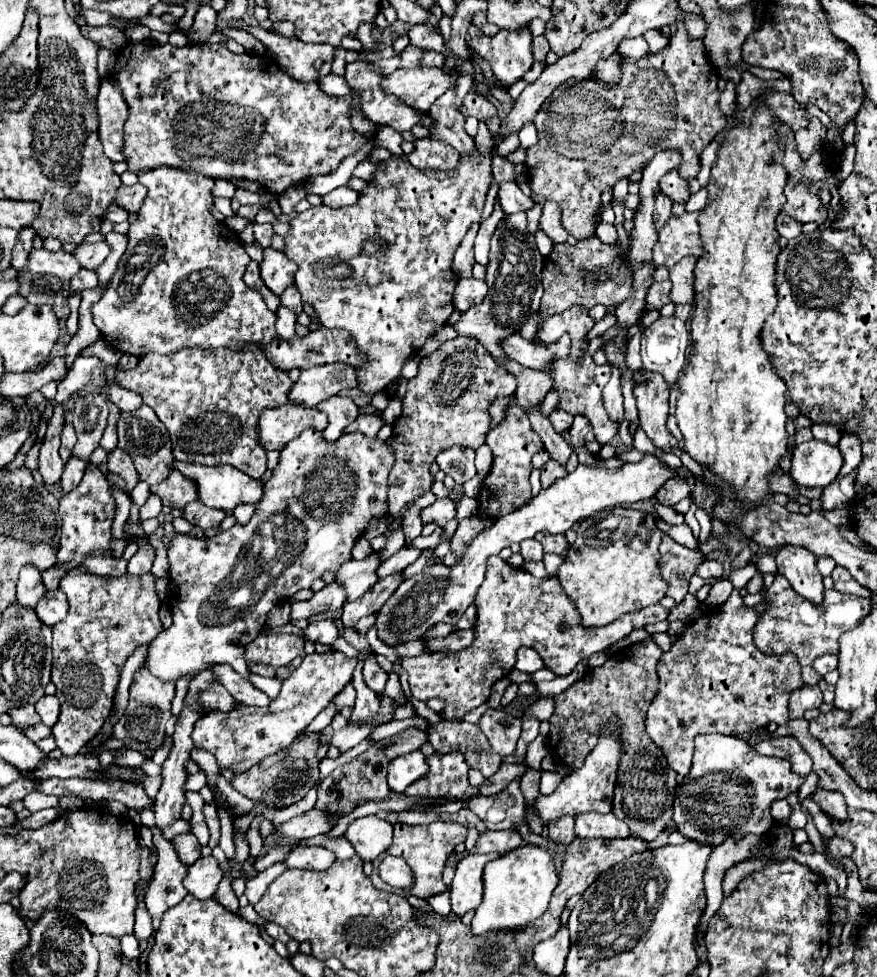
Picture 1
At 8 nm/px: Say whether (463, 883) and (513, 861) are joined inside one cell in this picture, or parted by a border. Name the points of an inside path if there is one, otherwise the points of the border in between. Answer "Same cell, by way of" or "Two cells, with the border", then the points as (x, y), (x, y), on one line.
Two cells, with the border (475, 911), (475, 909), (482, 903), (484, 868), (486, 867), (487, 863), (497, 860), (500, 856), (503, 856), (503, 854)

